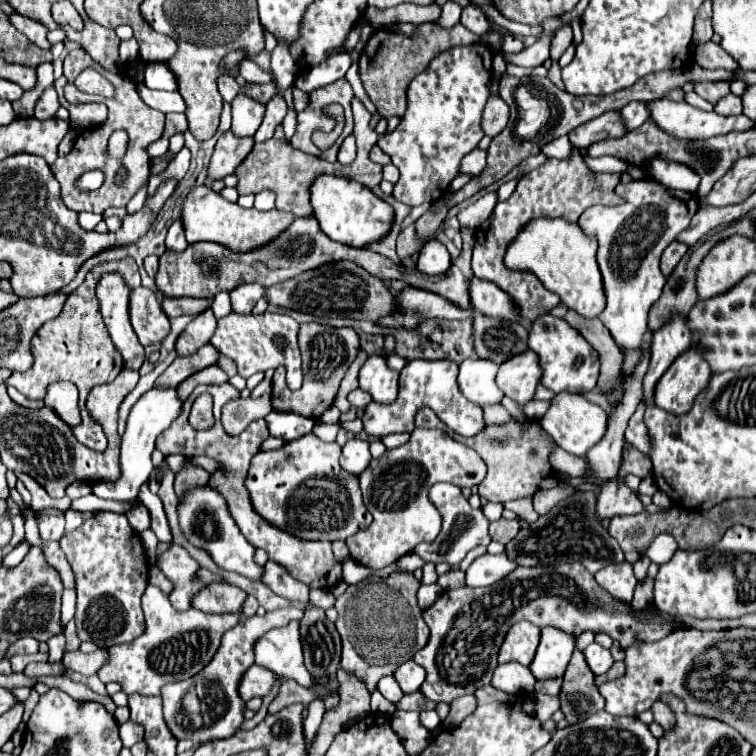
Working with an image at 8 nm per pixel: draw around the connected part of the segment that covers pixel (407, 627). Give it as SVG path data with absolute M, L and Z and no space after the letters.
M395 572L385 580L371 578L367 582L381 582L385 588L359 588L359 584L349 586L347 592L335 602L339 612L335 626L343 640L341 666L361 678L373 692L383 676L393 674L403 662L411 660L415 652L427 644L429 628L423 622L421 608L417 604L415 594L419 582L413 574Z

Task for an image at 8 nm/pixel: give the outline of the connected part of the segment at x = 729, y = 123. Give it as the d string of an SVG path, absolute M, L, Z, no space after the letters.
M667 98L647 102L647 110L649 110L649 120L655 122L657 128L665 130L667 134L671 134L675 138L687 138L687 140L705 140L705 138L727 134L727 132L733 132L733 130L745 132L745 130L751 130L755 126L755 122L745 118L743 114L739 114L739 116L719 116L715 112L703 112L699 108L693 108L687 102L673 102L673 100L667 100Z

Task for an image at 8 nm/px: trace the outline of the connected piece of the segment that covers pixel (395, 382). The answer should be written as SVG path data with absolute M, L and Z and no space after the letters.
M369 356L359 372L359 388L367 390L377 404L393 404L399 390L399 372L391 370L383 356Z

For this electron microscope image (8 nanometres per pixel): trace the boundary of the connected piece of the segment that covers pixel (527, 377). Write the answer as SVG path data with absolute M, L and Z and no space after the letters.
M525 350L523 354L515 354L499 366L497 386L505 396L513 398L519 406L525 406L533 398L539 378L539 358L533 350Z

